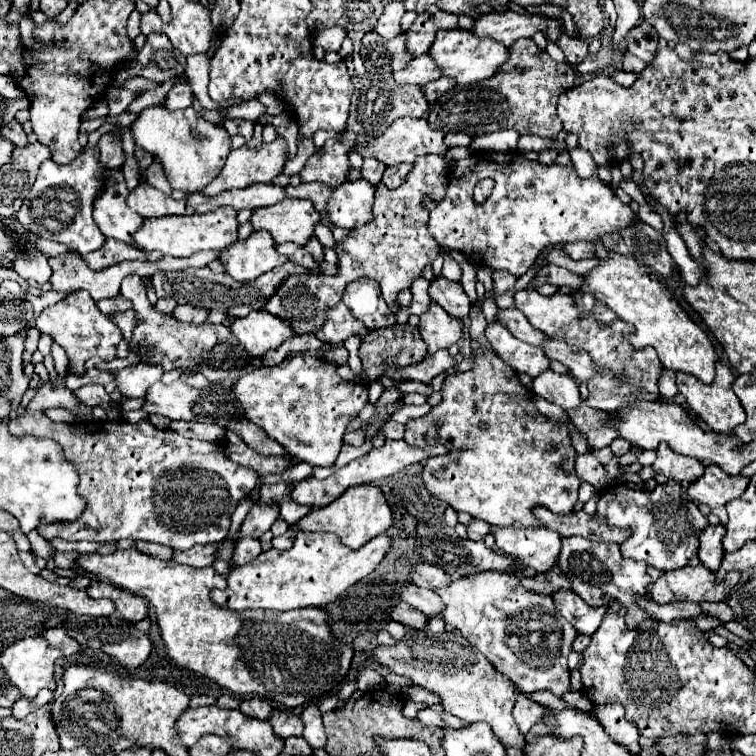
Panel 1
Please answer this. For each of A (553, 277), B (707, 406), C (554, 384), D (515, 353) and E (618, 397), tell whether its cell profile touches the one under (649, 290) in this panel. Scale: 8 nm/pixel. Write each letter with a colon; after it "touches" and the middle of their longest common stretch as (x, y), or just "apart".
A: touches (582, 283)
B: touches (698, 378)
C: apart
D: apart
E: touches (627, 323)

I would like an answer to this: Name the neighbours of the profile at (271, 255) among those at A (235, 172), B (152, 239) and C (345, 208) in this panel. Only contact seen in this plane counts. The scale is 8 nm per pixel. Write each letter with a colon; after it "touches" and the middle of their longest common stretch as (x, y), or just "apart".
A: apart
B: touches (229, 246)
C: apart

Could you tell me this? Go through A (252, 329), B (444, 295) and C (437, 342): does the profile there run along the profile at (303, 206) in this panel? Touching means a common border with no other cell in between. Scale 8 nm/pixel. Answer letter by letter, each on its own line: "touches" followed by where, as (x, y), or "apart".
A: apart
B: apart
C: apart

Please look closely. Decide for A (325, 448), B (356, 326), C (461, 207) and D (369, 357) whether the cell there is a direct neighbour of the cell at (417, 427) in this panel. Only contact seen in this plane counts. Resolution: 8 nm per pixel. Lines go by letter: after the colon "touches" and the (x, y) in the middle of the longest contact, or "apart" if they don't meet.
A: apart
B: apart
C: touches (465, 255)
D: apart

